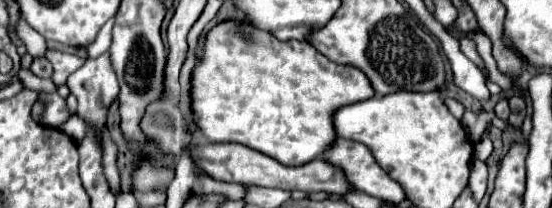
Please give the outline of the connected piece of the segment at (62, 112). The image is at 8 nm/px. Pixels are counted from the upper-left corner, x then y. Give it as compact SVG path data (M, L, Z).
M39 94L39 100L43 102L43 116L41 116L41 126L55 126L59 128L71 114L67 112L65 100L59 94Z

